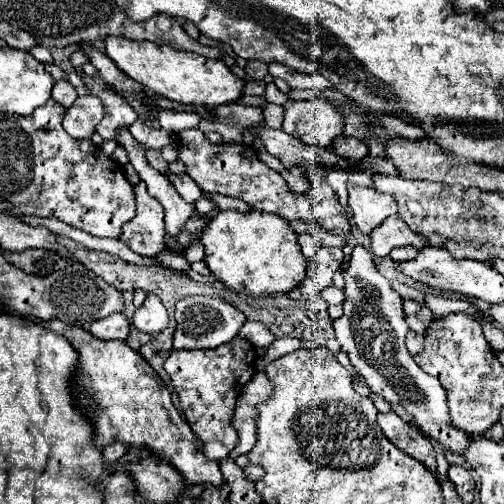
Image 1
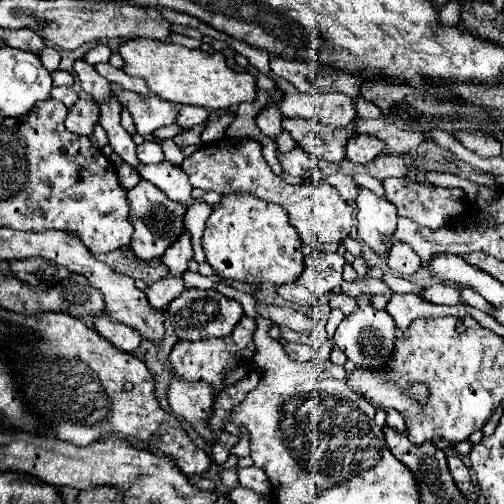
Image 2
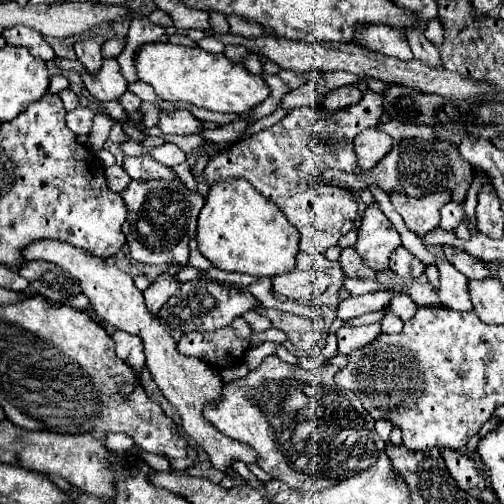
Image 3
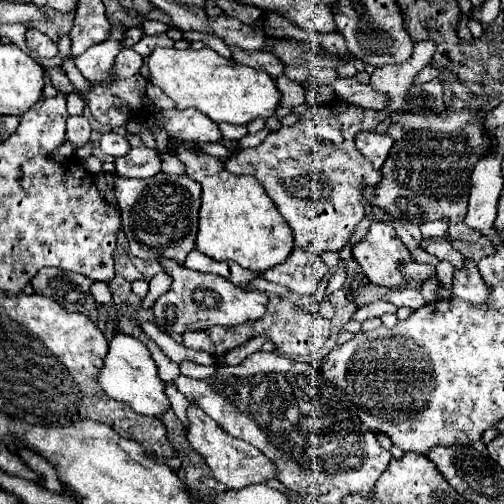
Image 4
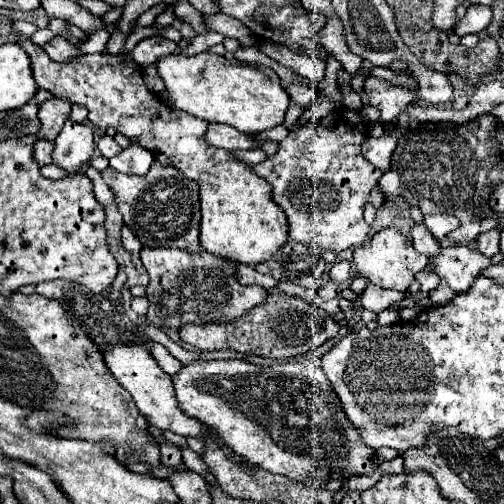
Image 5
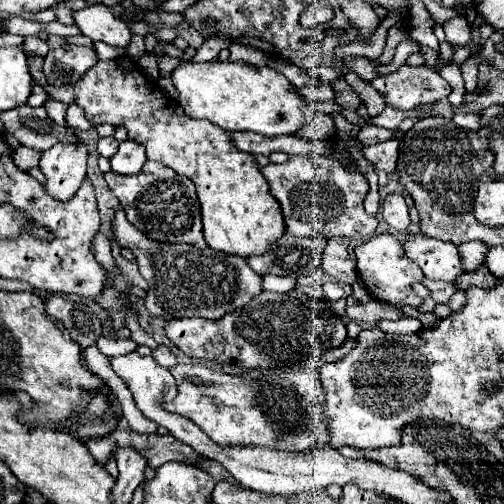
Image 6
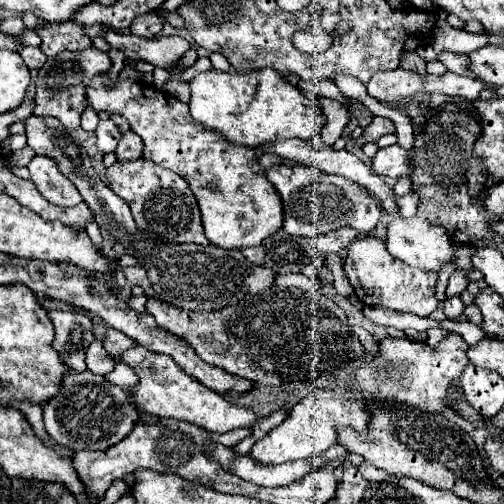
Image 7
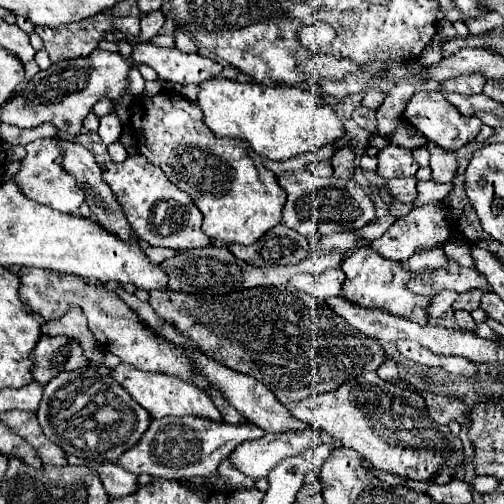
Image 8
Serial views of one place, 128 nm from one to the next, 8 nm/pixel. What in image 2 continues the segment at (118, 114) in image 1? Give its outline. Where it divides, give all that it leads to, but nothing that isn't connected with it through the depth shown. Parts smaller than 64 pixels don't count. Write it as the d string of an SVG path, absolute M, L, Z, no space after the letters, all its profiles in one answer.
M76 60L74 62L74 72L80 78L80 86L84 92L88 92L96 102L108 100L112 98L112 90L110 90L110 82L106 78L102 78L92 64L84 62L84 60Z

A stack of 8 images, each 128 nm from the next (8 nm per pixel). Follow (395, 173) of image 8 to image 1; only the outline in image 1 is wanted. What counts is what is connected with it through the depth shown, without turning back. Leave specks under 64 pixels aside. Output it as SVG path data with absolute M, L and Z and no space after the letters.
M336 136L332 148L340 158L346 158L346 160L362 160L368 156L368 146L356 138Z

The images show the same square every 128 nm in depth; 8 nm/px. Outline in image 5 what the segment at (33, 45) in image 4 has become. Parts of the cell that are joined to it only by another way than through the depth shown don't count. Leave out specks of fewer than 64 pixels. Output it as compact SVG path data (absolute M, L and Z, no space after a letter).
M62 36L52 38L50 42L42 44L42 48L50 56L50 60L54 60L54 62L68 62L68 60L72 60L78 54L78 48L74 44L70 44Z

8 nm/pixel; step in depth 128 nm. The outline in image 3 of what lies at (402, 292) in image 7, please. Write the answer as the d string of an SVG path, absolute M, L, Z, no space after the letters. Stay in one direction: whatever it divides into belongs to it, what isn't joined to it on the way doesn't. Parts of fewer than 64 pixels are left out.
M372 202L364 214L358 228L356 252L362 256L364 264L372 270L386 270L388 258L396 246L400 246L400 234L392 226L392 222L384 216L378 202Z

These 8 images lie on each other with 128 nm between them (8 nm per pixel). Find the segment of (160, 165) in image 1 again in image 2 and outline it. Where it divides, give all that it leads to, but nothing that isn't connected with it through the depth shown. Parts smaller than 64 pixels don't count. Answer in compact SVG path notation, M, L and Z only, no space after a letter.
M146 140L144 144L140 144L136 148L138 152L138 158L142 164L158 164L164 160L164 154L162 154L162 148L158 142L152 142L152 140Z

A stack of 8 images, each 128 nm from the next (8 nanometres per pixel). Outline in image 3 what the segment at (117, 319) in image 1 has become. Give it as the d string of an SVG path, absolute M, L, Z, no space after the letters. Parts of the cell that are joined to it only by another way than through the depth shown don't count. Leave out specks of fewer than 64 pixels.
M116 330L112 336L110 336L116 344L116 354L130 366L134 368L136 372L142 370L144 366L144 348L142 348L142 340L138 336L132 336L132 334L126 334L126 332L120 332Z

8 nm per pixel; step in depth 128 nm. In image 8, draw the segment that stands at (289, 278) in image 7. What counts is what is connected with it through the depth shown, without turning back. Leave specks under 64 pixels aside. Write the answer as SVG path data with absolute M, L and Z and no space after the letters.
M330 268L330 270L326 270L326 272L318 274L318 276L296 274L296 276L292 276L292 280L288 284L316 296L318 300L324 300L328 296L340 294L342 278L344 278L344 274L340 272L340 268Z

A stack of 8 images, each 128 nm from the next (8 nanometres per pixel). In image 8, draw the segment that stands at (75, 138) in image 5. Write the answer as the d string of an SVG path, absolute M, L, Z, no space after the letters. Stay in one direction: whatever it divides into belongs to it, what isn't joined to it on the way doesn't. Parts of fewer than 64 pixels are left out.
M30 142L26 146L26 156L24 156L20 172L16 174L16 184L28 198L40 204L46 204L58 212L72 214L84 202L84 192L76 186L76 180L62 170L58 146L52 146L52 144L42 144L40 148L36 148L36 142Z

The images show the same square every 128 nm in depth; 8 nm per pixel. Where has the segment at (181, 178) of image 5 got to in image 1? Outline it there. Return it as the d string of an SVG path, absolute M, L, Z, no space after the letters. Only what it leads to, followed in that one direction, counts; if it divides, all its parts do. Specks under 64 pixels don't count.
M138 182L134 186L136 194L136 216L124 224L120 240L140 256L154 258L164 244L164 208L162 204L146 192L146 184Z

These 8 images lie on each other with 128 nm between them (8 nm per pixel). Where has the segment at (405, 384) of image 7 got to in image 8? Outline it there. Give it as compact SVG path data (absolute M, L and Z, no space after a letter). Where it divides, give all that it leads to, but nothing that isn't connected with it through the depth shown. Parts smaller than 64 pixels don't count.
M314 428L296 430L296 432L268 432L258 440L240 444L230 460L234 468L244 472L250 478L268 476L268 472L288 456L300 456L320 444L318 432Z

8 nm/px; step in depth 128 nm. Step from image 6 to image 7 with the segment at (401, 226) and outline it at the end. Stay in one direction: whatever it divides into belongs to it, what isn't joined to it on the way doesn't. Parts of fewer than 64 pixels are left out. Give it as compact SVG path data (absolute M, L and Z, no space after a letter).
M318 136L304 142L304 140L280 140L280 144L272 144L272 148L268 148L268 144L264 144L264 148L260 148L262 154L276 154L284 160L290 160L290 162L304 162L304 164L310 164L326 174L338 174L338 176L344 176L348 180L354 180L358 184L362 184L368 192L376 194L376 198L382 202L382 208L388 212L388 214L398 214L398 204L396 204L396 194L394 190L382 180L382 176L376 176L360 158L356 158L352 152L348 150L334 150L332 146L324 144Z

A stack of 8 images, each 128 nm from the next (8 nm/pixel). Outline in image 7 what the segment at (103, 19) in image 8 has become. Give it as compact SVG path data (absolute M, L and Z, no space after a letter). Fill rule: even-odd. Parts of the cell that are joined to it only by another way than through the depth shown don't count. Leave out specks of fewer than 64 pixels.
M148 12L144 16L138 16L132 22L130 30L132 30L132 34L142 36L142 38L154 38L162 30L162 26L164 26L164 18L158 16L156 12ZM72 22L64 24L50 24L48 28L38 26L36 34L42 38L40 50L46 56L56 56L62 50L84 50L92 46L90 38L84 36L84 28Z

